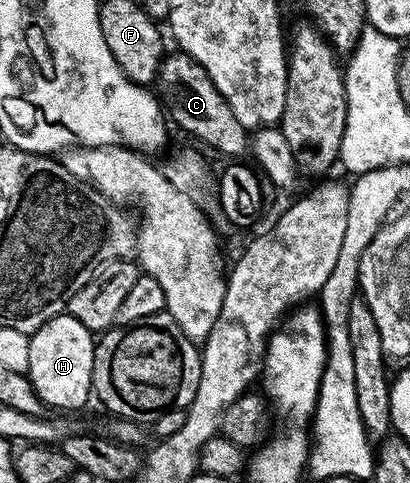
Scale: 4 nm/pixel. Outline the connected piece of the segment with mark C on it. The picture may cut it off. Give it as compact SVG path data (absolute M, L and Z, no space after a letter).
M179 49L173 52L173 55L172 52L165 54L160 60L158 76L158 95L170 119L172 114L173 121L182 130L189 131L194 137L193 140L201 139L206 146L213 147L224 155L232 155L228 157L244 157L244 154L247 156L250 151L249 128L244 127L238 117L234 117L234 109L230 109L222 93L218 93L206 69L202 69L202 65L198 65L198 61L194 61L194 57L186 52Z

